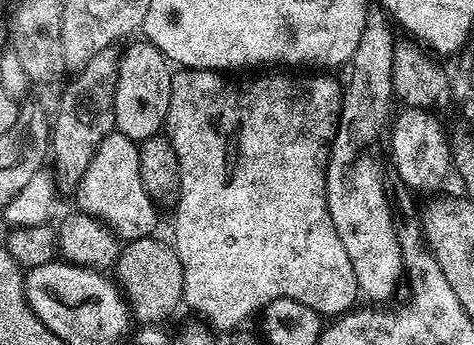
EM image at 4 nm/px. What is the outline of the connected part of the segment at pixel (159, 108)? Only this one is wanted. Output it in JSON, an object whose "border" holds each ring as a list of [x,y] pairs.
{"border":[[[129,42],[120,57],[120,73],[116,96],[114,97],[115,130],[126,137],[143,141],[151,135],[161,134],[170,109],[170,89],[172,88],[173,68],[153,43]]]}

